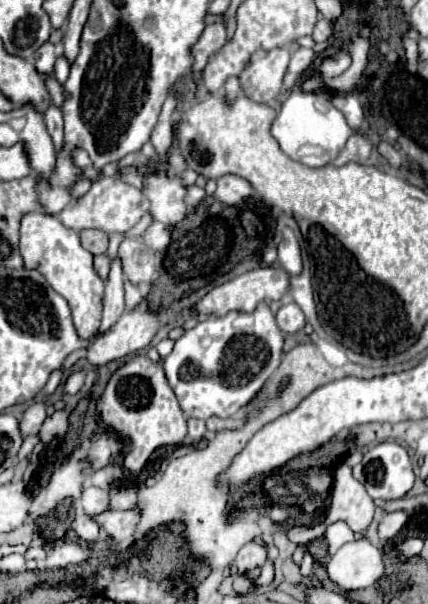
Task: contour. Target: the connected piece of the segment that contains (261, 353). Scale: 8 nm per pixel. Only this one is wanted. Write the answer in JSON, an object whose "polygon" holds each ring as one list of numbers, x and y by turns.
{"polygon":[[260,303,252,313,228,313,222,317,210,317,206,321,200,321,194,329,188,329,174,345,172,353,162,361,166,379,176,393,176,399,180,403,180,409,188,417,196,419,208,419,212,415,216,417,232,417,236,415,244,405,252,401,252,397,262,389,262,385,268,381,268,377,274,373,274,369,280,365,282,357,282,345,284,345,284,333,278,329,276,319,266,303]]}

